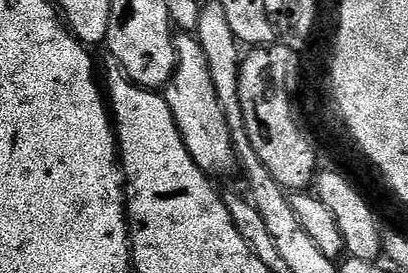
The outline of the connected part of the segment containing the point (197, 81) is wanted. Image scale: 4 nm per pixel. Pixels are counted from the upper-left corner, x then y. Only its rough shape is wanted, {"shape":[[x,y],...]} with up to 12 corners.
{"shape":[[175,37],[164,87],[180,136],[207,175],[236,170],[204,48]]}

